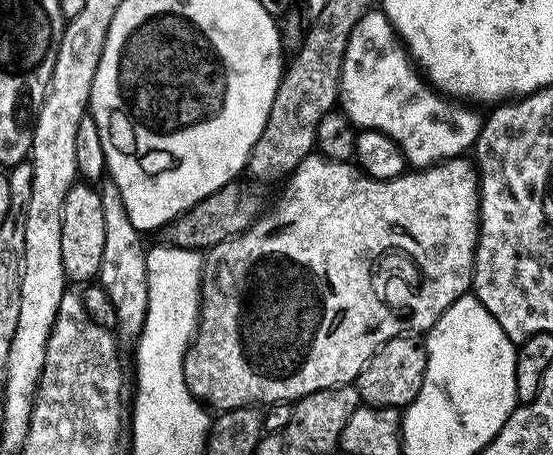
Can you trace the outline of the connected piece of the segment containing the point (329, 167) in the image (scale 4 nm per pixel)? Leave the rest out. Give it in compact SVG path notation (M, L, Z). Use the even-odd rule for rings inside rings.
M317 154L306 156L285 181L282 197L267 216L266 213L259 215L245 232L209 249L208 260L210 256L214 265L201 273L198 327L182 359L186 385L194 399L211 409L218 408L214 410L297 402L325 388L353 385L368 361L392 338L429 332L450 306L472 288L480 227L480 172L471 161L470 164L466 158L455 158L433 165L421 174L403 174L395 180L373 180L353 163L336 164Z

